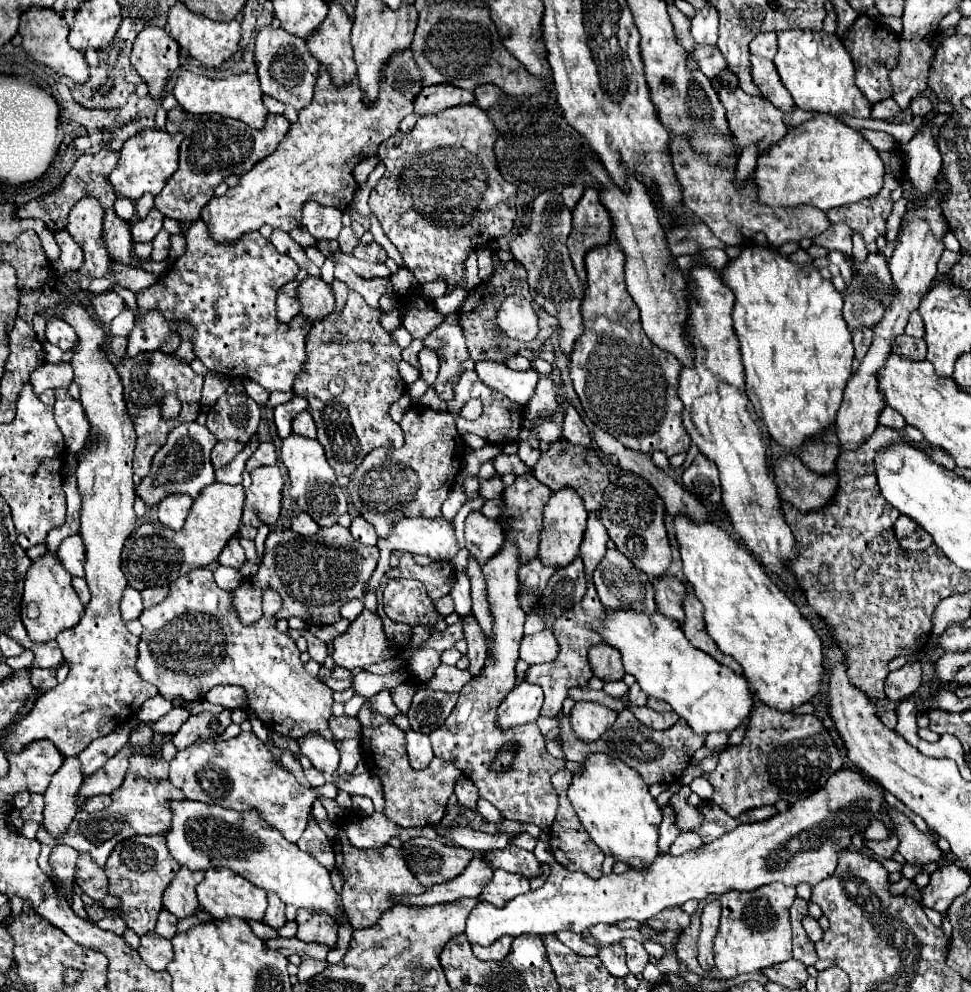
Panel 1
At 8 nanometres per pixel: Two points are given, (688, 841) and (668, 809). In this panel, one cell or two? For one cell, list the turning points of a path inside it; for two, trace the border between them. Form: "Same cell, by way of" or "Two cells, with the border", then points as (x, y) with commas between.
Two cells, with the border (668, 854), (670, 845), (681, 835), (681, 832)

